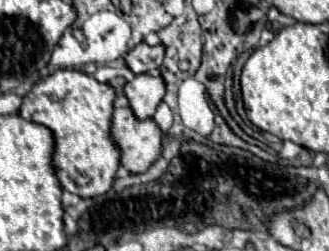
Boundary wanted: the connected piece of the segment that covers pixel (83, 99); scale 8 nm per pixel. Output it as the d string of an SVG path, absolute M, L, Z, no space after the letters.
M59 69L35 83L19 109L23 119L51 129L55 139L51 167L61 187L83 199L107 193L119 169L119 149L109 135L113 99L115 91L111 85L99 83L77 69Z

